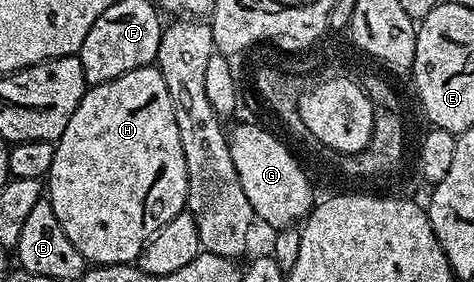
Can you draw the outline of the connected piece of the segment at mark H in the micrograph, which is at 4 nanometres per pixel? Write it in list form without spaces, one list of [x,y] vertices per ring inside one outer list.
[[[158,65],[142,66],[133,72],[125,72],[125,76],[117,76],[108,82],[92,86],[83,93],[81,104],[77,104],[77,112],[69,116],[69,124],[65,124],[65,132],[61,132],[55,143],[53,164],[45,179],[45,198],[53,208],[53,216],[57,216],[65,236],[69,236],[73,248],[81,252],[88,263],[100,266],[117,266],[131,264],[142,254],[144,246],[151,237],[173,216],[184,213],[187,205],[187,169],[185,168],[185,152],[181,148],[181,136],[177,136],[177,120],[173,112],[173,100],[169,100],[169,88],[165,88],[165,76]]]

